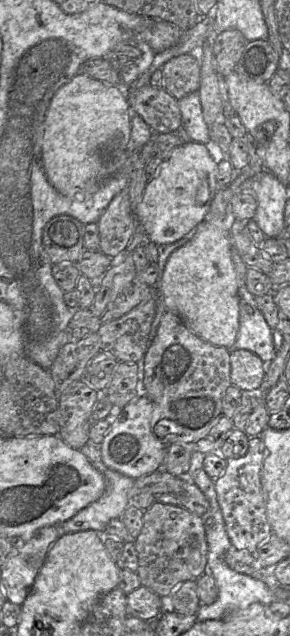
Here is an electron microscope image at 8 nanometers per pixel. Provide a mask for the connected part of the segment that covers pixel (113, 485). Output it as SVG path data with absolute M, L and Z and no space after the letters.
M89 441L80 450L103 475L106 489L98 500L62 523L60 528L63 533L93 530L103 534L108 523L112 519L120 518L130 505L129 493L134 486L135 479L106 466L102 460L100 445L94 445Z

